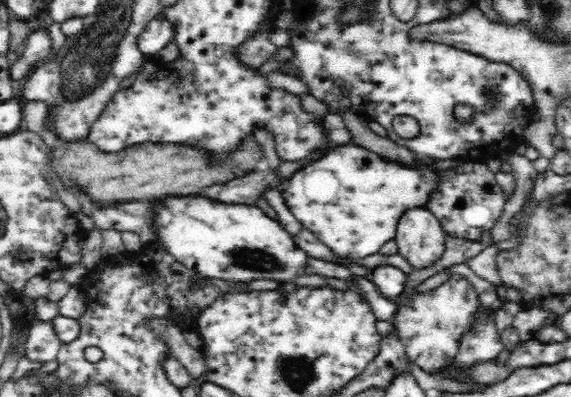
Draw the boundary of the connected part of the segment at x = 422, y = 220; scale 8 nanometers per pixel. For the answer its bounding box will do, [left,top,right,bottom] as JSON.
[395,204,445,269]

